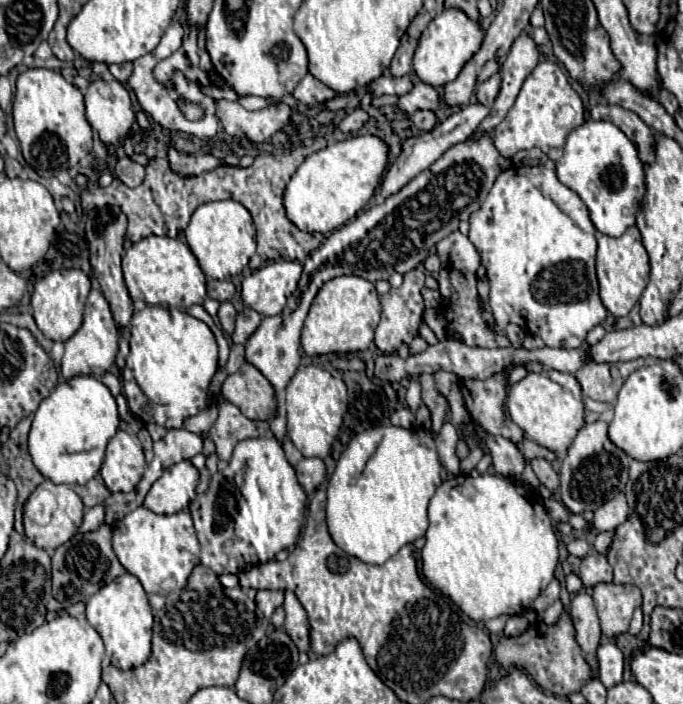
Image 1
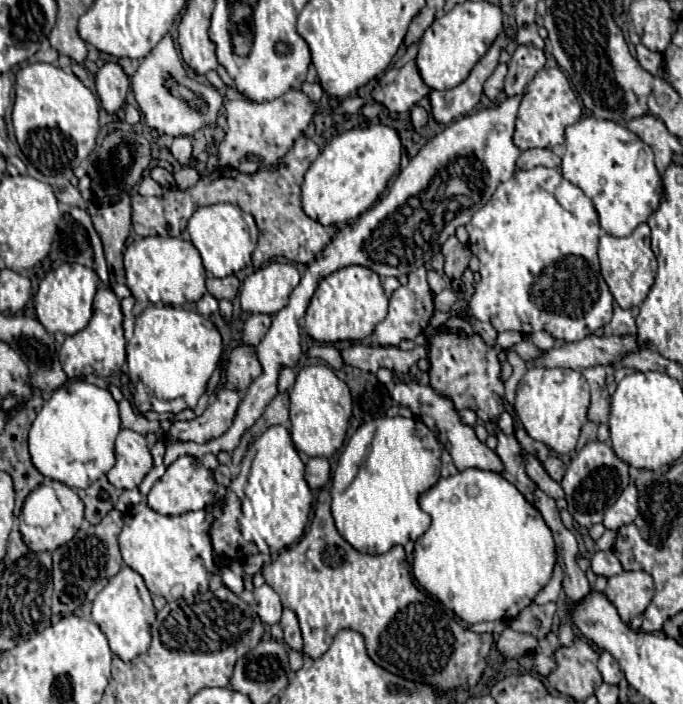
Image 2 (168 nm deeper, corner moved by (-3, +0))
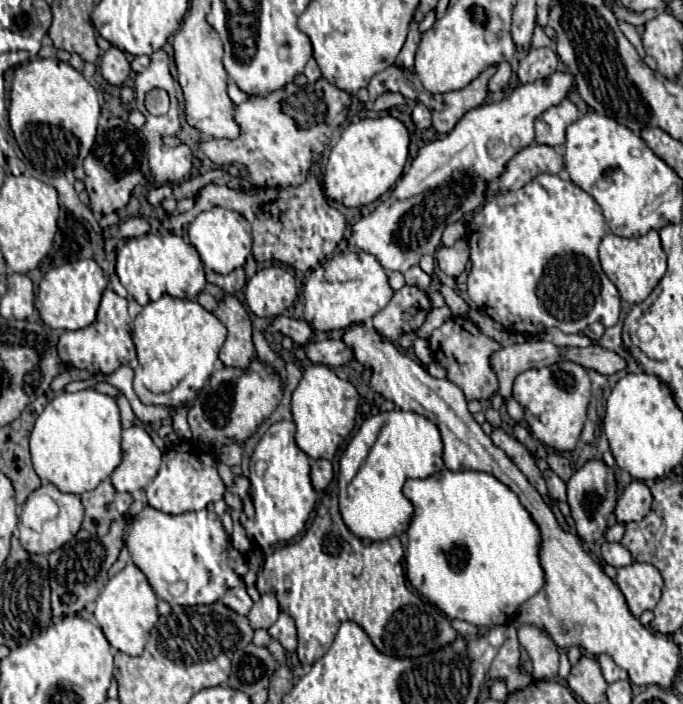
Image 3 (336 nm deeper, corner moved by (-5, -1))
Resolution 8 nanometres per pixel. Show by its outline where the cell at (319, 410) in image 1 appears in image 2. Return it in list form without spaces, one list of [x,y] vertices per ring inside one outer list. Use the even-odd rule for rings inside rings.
[[[325,364],[305,366],[299,370],[295,386],[289,392],[291,412],[291,438],[297,450],[307,456],[331,458],[343,444],[351,418],[351,392],[343,380],[339,380]]]

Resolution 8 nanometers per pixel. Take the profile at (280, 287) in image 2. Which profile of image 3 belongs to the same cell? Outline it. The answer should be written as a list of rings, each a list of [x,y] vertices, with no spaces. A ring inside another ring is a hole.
[[[285,267],[257,271],[245,287],[245,303],[257,317],[275,317],[293,305],[297,285]]]

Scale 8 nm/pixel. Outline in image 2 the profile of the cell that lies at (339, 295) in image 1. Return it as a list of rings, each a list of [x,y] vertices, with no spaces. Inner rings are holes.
[[[347,266],[321,280],[303,318],[303,330],[319,344],[341,340],[359,342],[373,334],[375,326],[385,318],[387,306],[389,298],[383,292],[379,276],[363,266]]]

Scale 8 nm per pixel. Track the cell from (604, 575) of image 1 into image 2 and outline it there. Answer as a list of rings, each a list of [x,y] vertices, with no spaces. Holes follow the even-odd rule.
[[[607,550],[607,552],[595,552],[593,558],[591,558],[591,570],[597,576],[605,576],[605,578],[623,572],[619,560],[615,558],[615,554],[611,550]]]

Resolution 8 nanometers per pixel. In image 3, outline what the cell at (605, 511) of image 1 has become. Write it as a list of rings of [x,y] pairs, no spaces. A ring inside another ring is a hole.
[[[633,479],[625,489],[623,495],[617,501],[615,515],[617,521],[621,523],[631,523],[631,521],[641,521],[649,511],[651,511],[651,491],[643,481]]]

